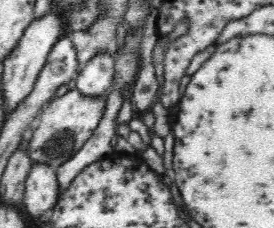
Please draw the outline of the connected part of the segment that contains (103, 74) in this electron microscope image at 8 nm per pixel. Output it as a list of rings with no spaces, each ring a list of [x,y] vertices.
[[[105,52],[92,57],[77,74],[77,90],[91,98],[105,94],[114,78],[114,63],[113,56]]]

